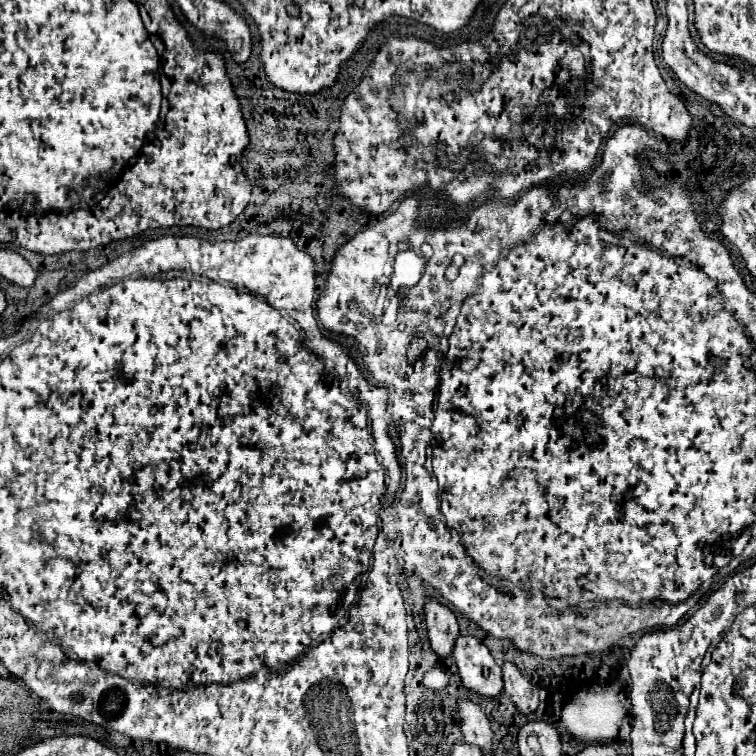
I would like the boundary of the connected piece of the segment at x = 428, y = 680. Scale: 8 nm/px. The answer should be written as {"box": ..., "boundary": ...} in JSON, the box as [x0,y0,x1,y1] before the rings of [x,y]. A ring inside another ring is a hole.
{"box":[424,670,448,690],"boundary":[[[430,670],[424,676],[424,686],[428,686],[430,690],[442,690],[448,684],[448,676],[442,670]]]}

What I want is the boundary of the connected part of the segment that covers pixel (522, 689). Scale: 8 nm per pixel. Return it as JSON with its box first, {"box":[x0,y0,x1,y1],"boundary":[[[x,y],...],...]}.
{"box":[502,662,538,714],"boundary":[[[504,662],[502,674],[504,674],[504,692],[514,700],[518,710],[522,710],[524,714],[534,712],[538,708],[538,688],[534,688],[524,678],[524,674],[514,662]]]}

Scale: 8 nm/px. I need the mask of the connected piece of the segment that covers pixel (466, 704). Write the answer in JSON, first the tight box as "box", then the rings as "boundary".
{"box":[458,698,492,752],"boundary":[[[458,698],[458,718],[462,724],[462,734],[468,744],[476,744],[482,748],[482,752],[492,750],[492,730],[490,730],[490,720],[486,712],[482,710],[480,704],[468,700],[468,698]]]}

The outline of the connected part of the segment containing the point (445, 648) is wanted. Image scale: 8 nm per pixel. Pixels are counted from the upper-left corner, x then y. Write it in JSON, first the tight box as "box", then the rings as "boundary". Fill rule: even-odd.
{"box":[424,598,458,656],"boundary":[[[428,598],[424,604],[426,614],[426,626],[428,626],[428,638],[432,644],[432,650],[438,656],[448,656],[452,652],[454,640],[458,636],[458,622],[456,614],[440,604],[436,598]]]}

